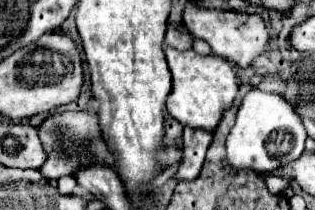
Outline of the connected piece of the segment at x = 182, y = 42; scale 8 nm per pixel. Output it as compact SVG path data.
M178 25L178 27L170 27L168 33L166 33L166 45L174 47L174 49L180 49L180 51L186 51L192 47L192 35L188 33L188 29L184 25Z

